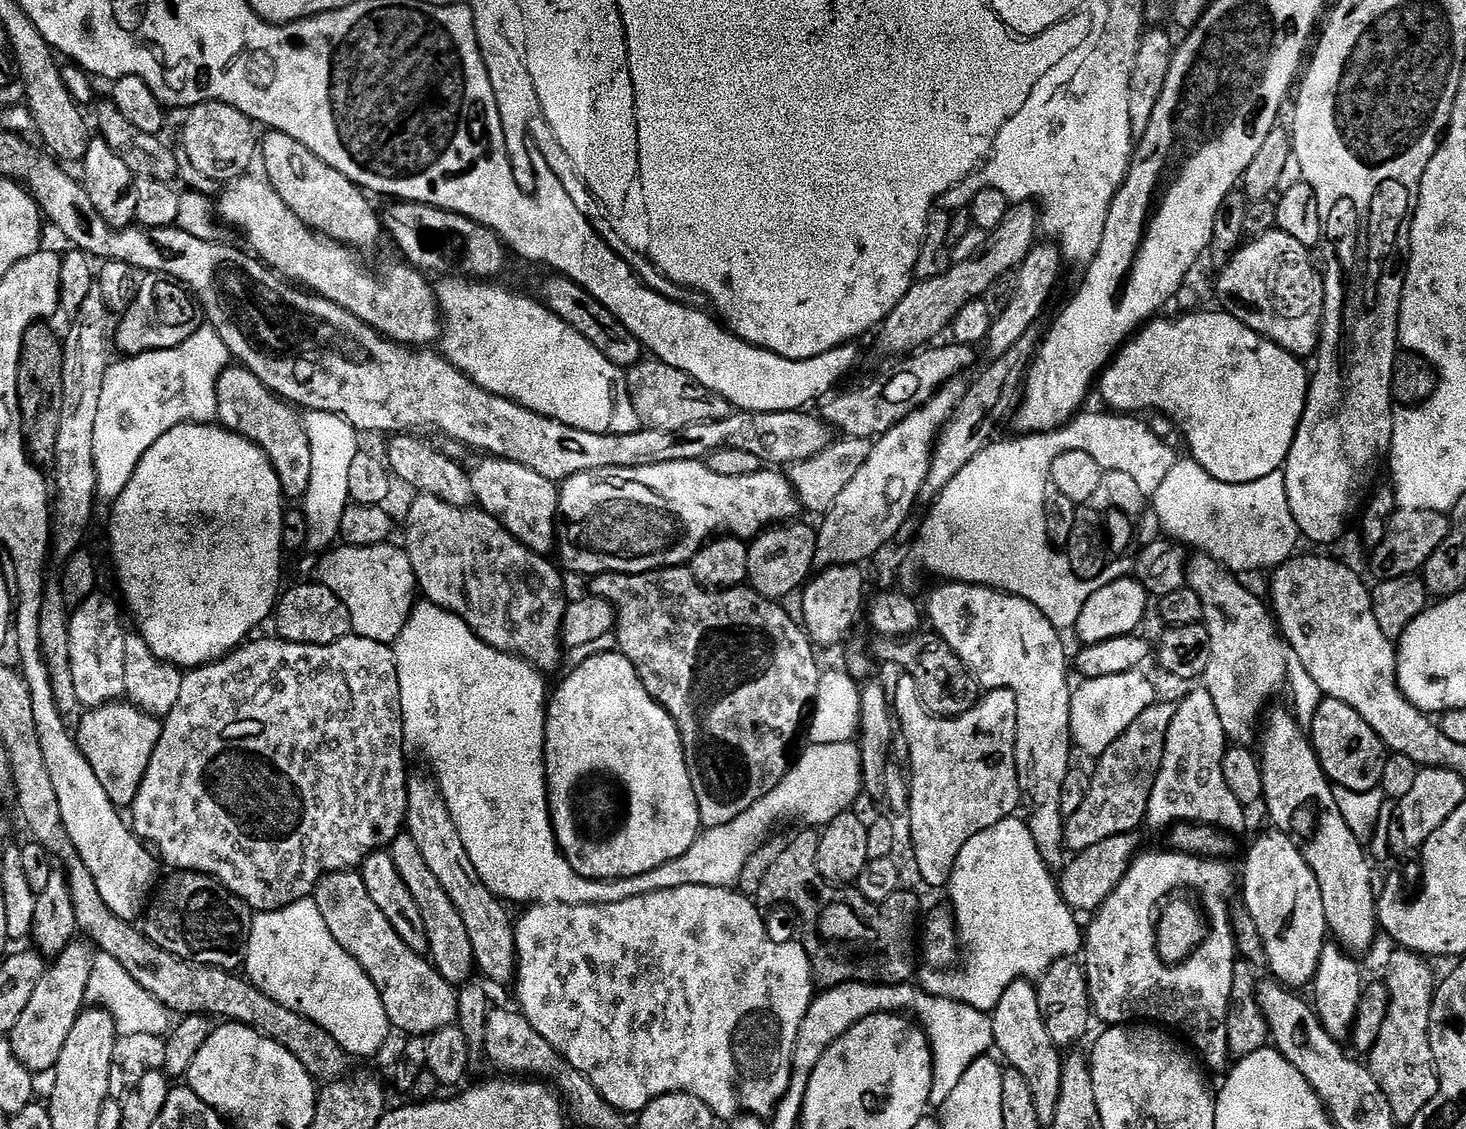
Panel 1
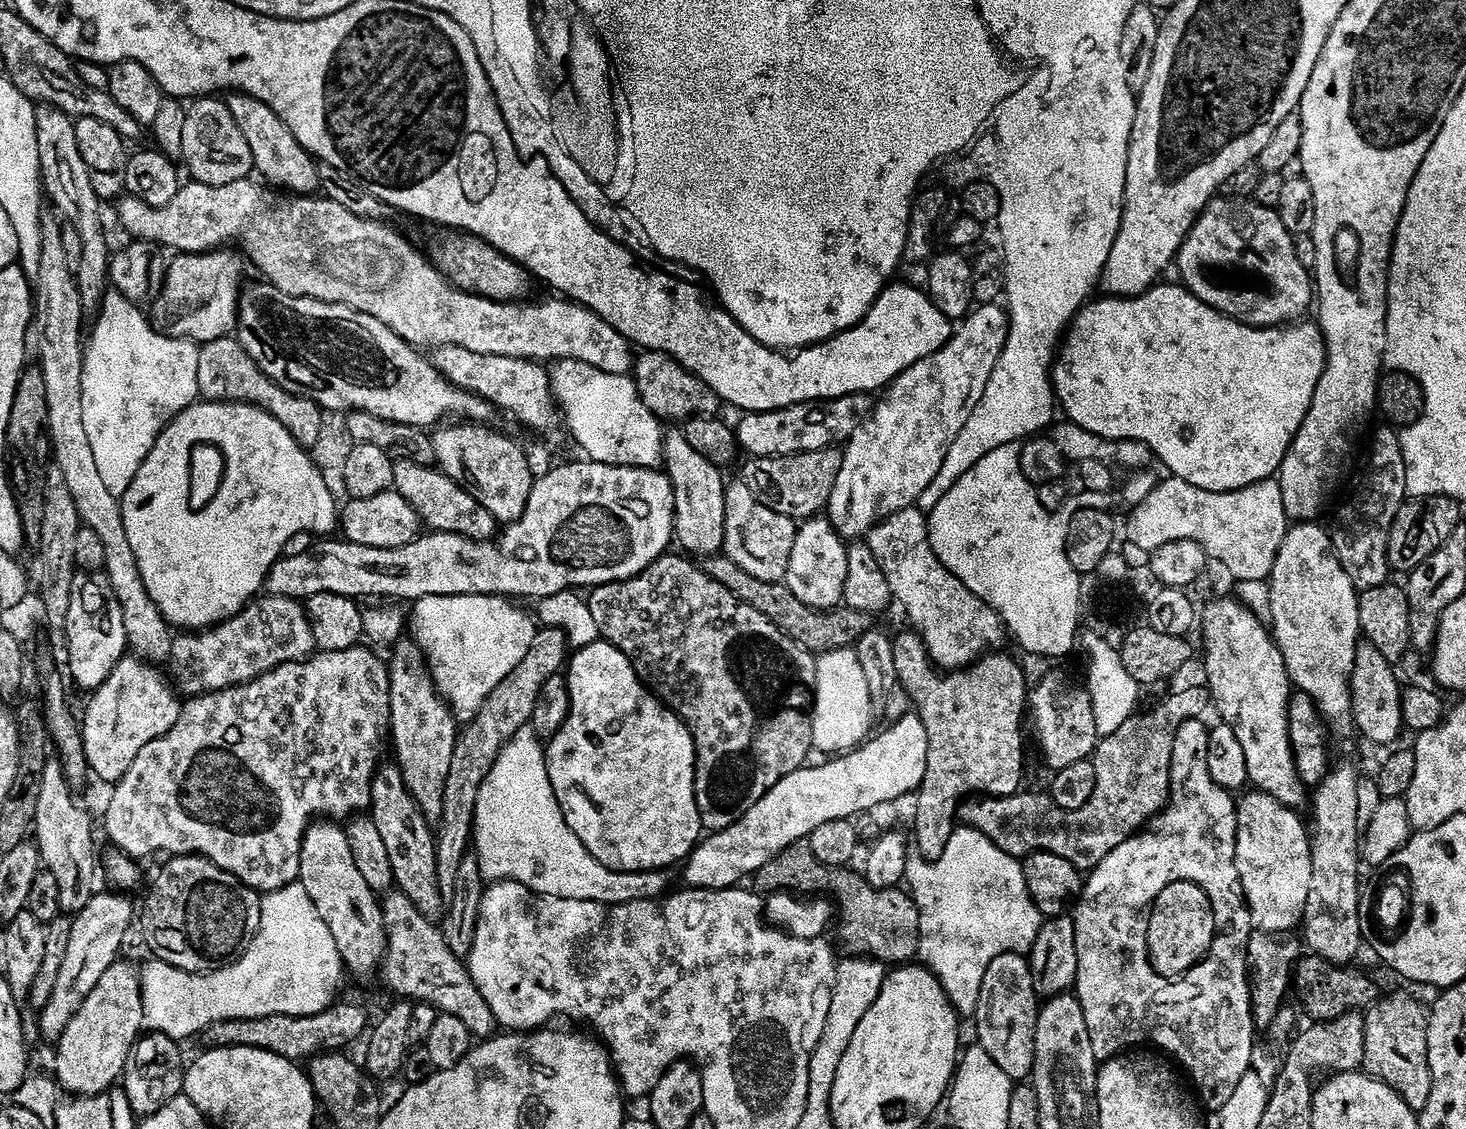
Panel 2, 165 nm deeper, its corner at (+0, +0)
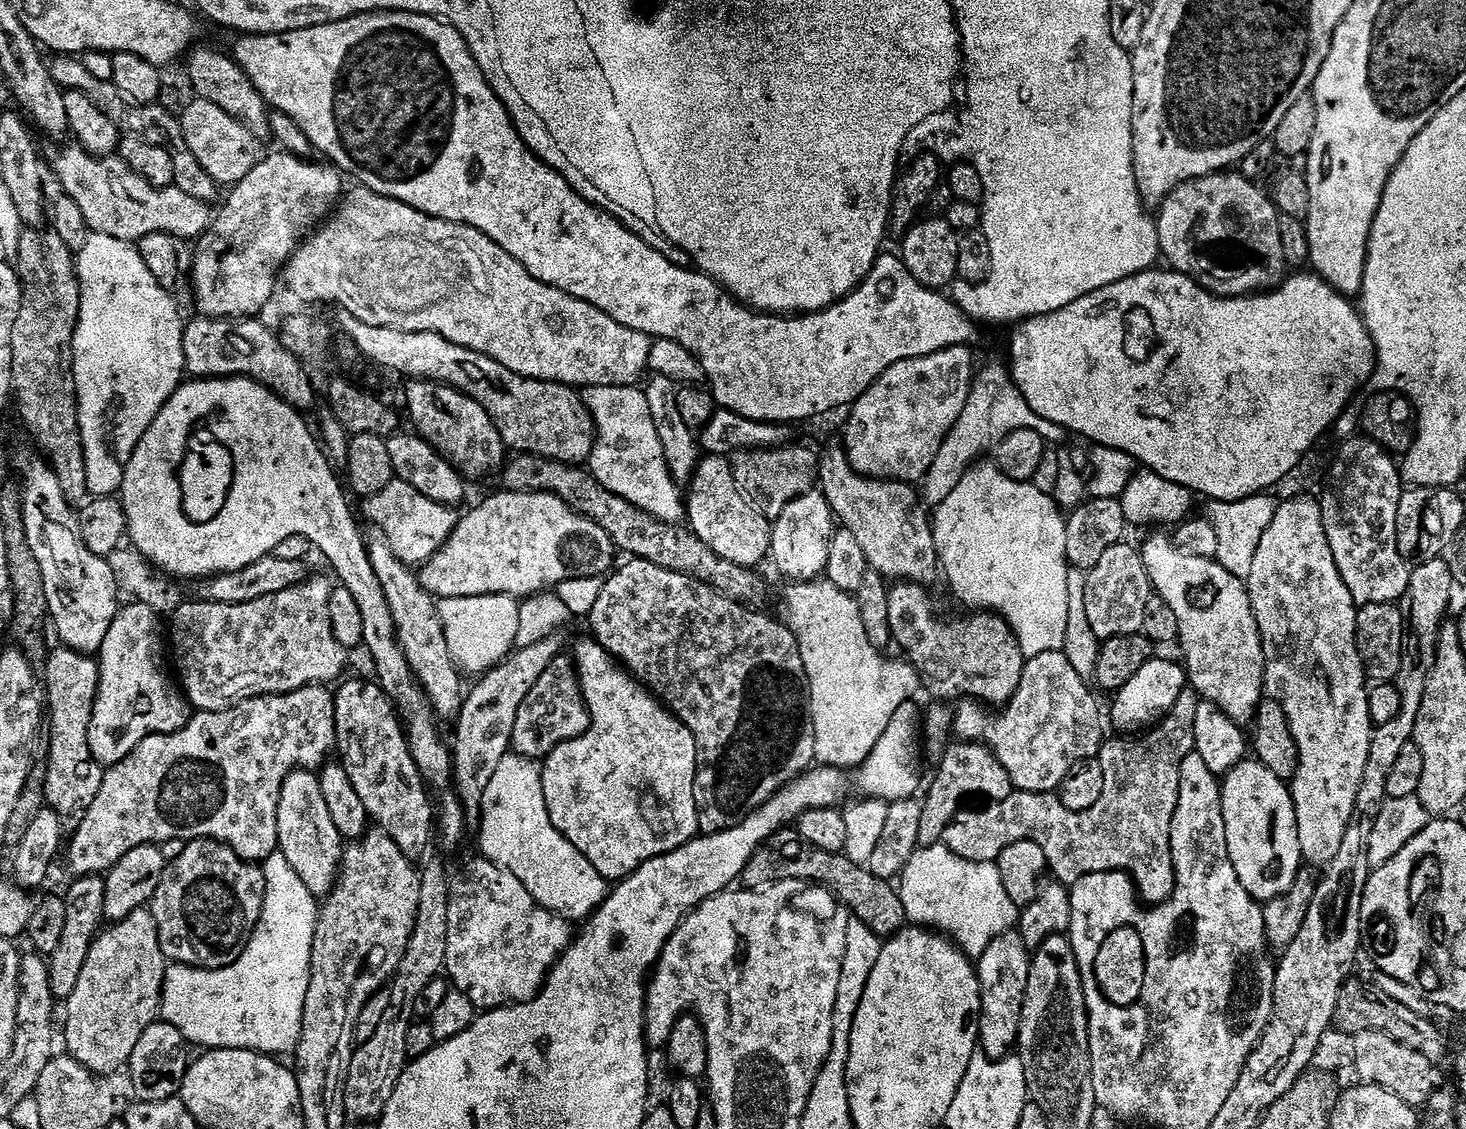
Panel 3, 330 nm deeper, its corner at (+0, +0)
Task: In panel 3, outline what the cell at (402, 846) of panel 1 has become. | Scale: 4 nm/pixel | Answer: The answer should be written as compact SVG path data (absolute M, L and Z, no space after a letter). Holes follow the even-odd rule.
M375 679L347 680L334 692L336 748L344 755L344 769L366 806L369 821L390 834L406 858L419 861L432 840L434 800L428 797L429 789L412 757L402 717Z

